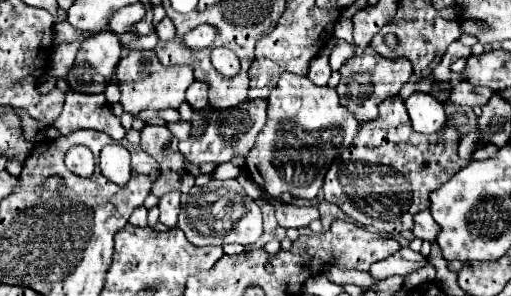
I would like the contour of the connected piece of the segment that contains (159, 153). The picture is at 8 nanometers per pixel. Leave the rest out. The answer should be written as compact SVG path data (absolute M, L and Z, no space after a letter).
M149 123L141 131L141 149L153 155L161 165L161 175L151 189L157 197L175 189L187 193L195 185L195 177L185 169L185 157L179 153L177 143L177 137L165 125Z

